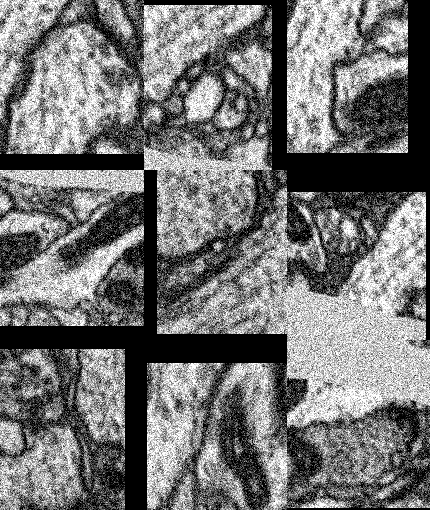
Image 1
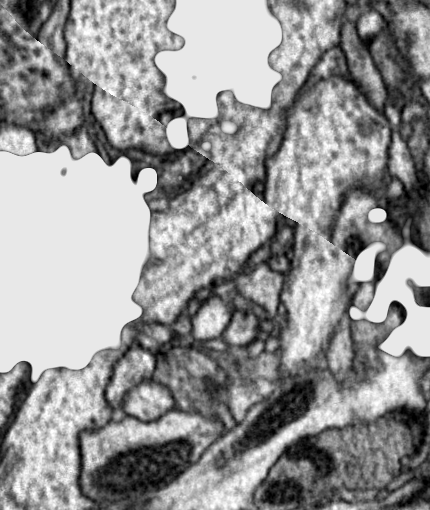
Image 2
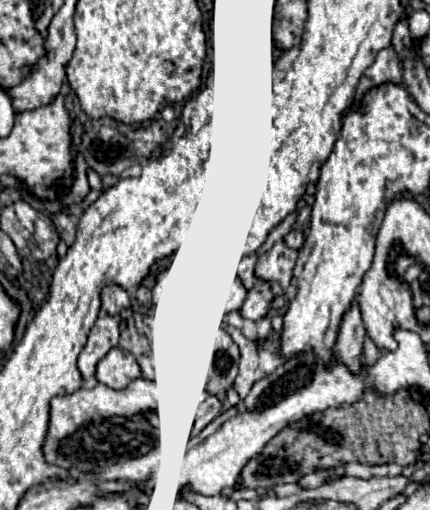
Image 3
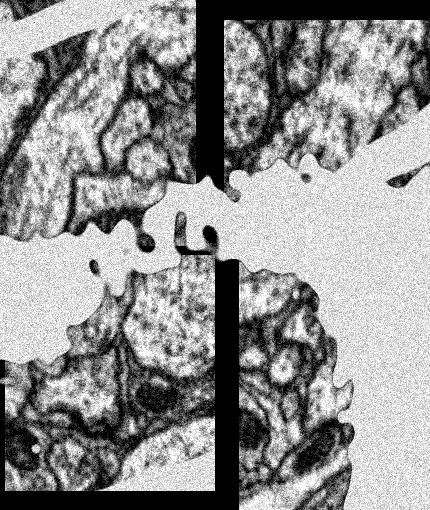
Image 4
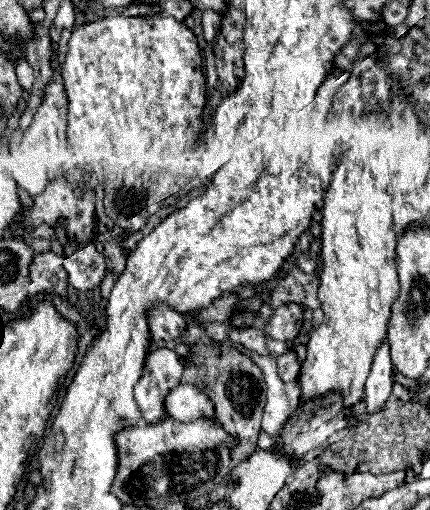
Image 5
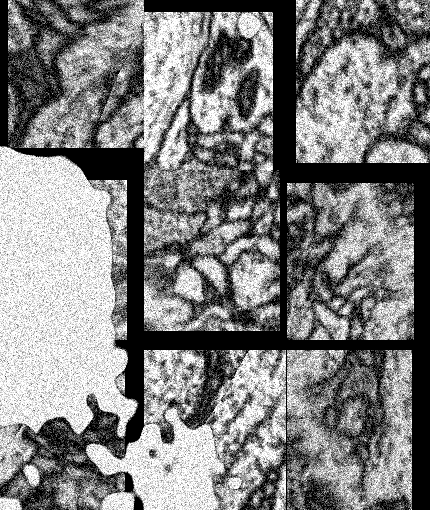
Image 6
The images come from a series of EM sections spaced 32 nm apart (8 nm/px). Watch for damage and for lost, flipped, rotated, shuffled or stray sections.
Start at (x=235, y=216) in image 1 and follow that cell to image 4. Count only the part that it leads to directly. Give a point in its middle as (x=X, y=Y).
(x=199, y=304)

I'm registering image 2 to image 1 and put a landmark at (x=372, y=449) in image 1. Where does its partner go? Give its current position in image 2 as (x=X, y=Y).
(x=382, y=454)

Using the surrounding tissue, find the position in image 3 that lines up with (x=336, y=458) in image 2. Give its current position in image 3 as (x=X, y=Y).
(x=349, y=435)

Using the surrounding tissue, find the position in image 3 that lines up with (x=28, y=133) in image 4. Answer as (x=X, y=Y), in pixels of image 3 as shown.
(x=5, y=369)

